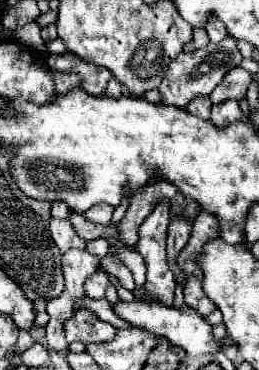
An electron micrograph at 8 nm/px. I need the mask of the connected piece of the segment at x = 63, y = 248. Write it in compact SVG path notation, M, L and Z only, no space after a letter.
M50 220L50 234L54 244L58 246L58 250L64 254L70 248L78 248L78 250L86 250L86 242L78 240L78 236L74 236L74 228L70 228L70 220Z

